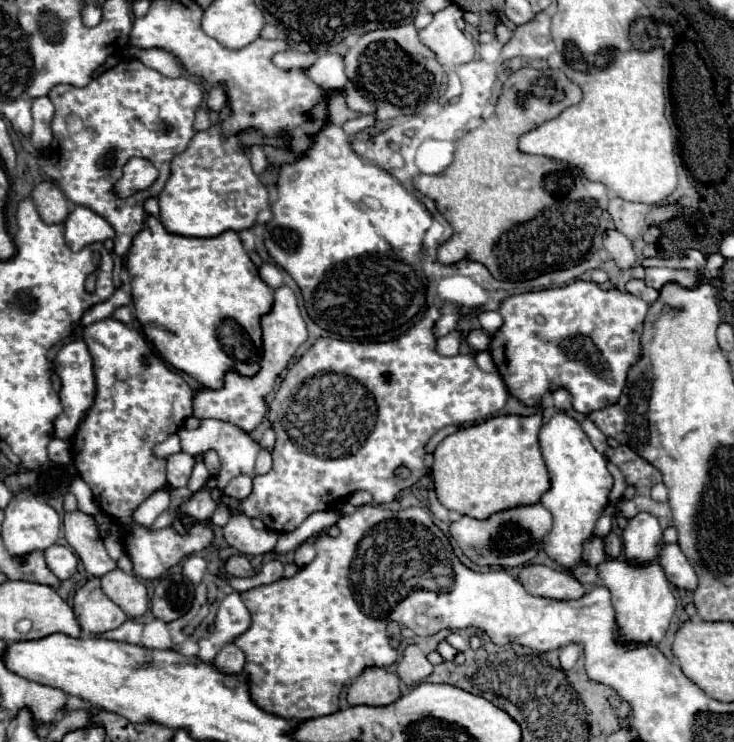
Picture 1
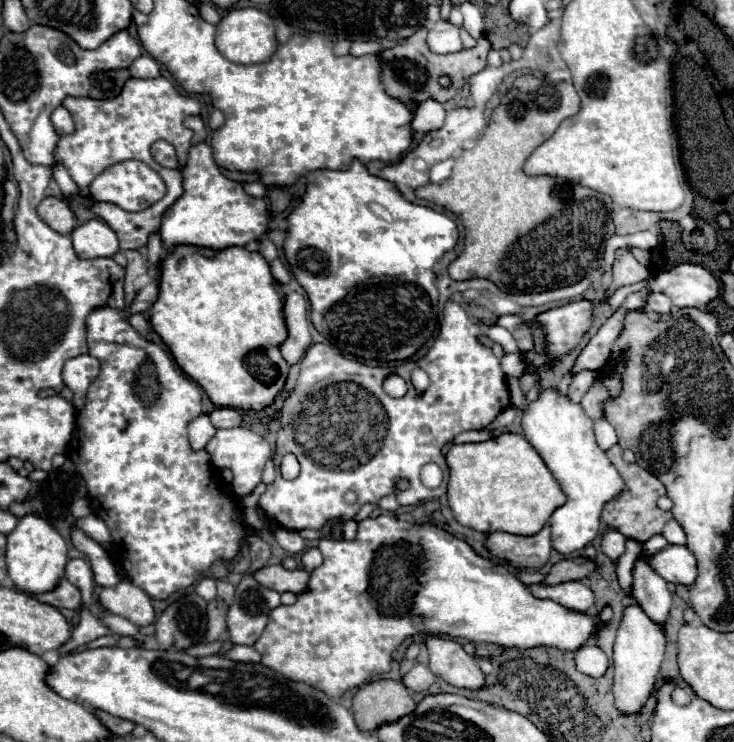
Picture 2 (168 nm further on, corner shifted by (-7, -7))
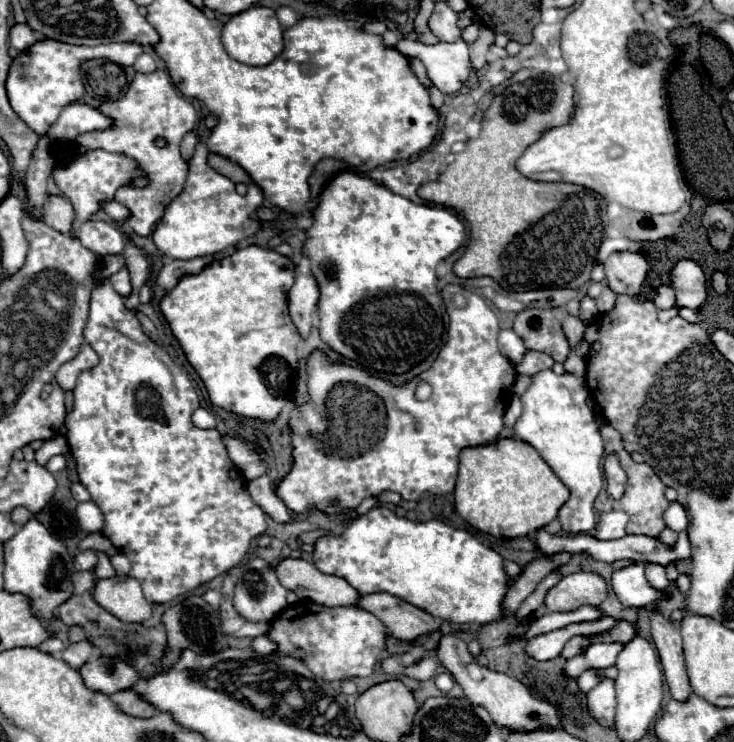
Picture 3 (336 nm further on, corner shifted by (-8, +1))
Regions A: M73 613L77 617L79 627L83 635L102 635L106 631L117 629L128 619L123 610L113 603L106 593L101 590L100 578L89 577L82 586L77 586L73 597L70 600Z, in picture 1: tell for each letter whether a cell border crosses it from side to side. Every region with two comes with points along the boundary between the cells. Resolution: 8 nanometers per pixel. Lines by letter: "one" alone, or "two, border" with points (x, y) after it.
A: one

